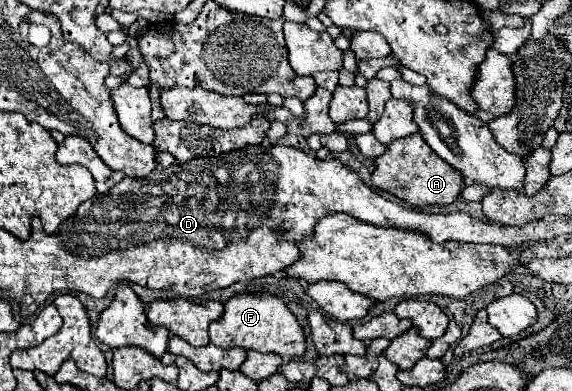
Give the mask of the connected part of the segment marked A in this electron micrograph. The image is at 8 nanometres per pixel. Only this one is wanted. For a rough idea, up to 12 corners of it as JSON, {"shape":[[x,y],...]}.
{"shape":[[421,133],[375,159],[371,183],[413,207],[449,205],[463,179]]}

